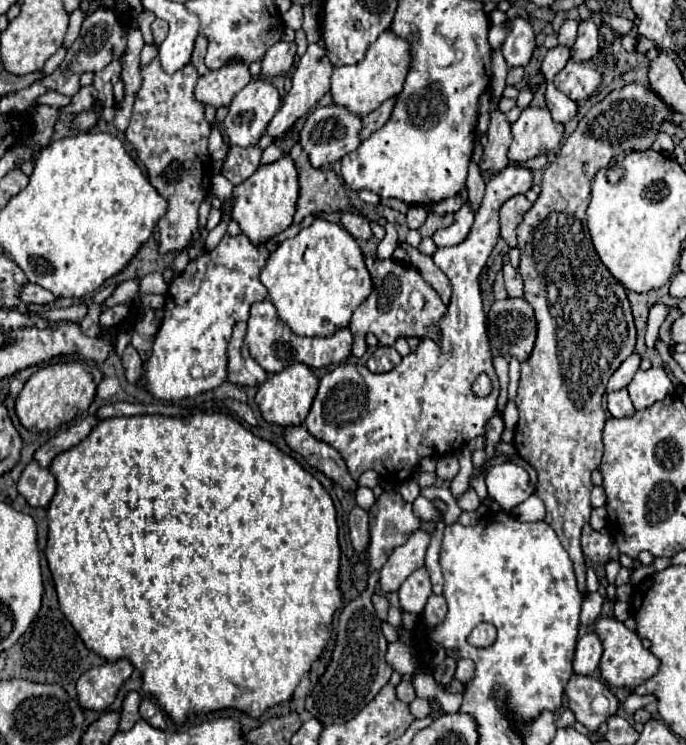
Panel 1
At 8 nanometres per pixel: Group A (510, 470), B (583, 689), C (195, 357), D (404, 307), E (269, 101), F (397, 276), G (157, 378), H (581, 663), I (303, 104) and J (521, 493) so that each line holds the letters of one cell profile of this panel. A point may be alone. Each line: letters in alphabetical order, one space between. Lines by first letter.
A J
B
C G
D F
E
H
I

